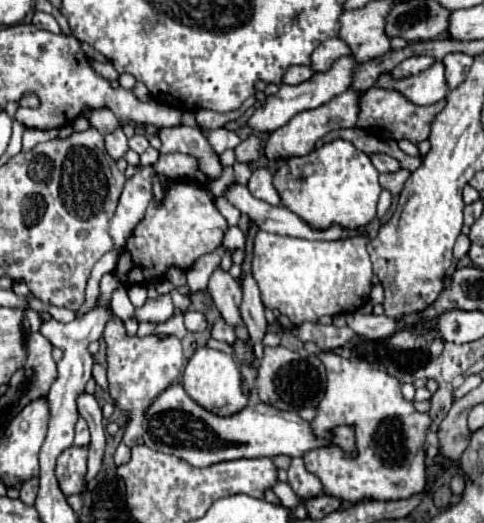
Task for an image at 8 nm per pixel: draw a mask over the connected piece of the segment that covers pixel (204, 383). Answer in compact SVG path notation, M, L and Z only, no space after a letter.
M207 345L197 347L183 373L183 387L191 399L217 415L233 415L249 405L249 395L243 391L243 375L235 359Z

